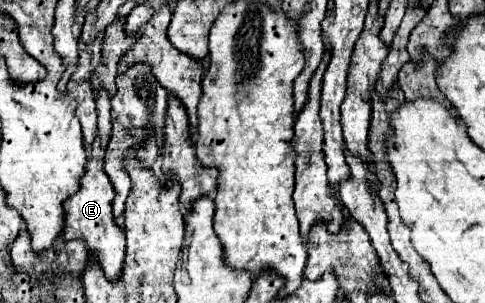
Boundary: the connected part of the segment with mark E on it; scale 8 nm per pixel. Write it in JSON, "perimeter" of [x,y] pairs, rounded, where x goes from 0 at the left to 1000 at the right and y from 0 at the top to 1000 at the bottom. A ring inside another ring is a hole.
{"perimeter":[[[214,290],[202,297],[198,317],[198,370],[202,370],[202,429],[198,429],[198,462],[190,469],[190,508],[186,528],[177,541],[177,568],[165,587],[165,620],[157,640],[148,640],[140,660],[132,660],[132,792],[173,792],[186,818],[186,832],[202,851],[206,878],[214,884],[219,917],[235,924],[239,911],[247,911],[252,891],[252,865],[256,865],[256,838],[260,838],[260,785],[256,785],[256,759],[239,739],[235,713],[231,713],[231,653],[235,653],[235,627],[231,607],[223,594],[223,581],[214,574],[214,502],[219,502],[219,475],[227,455],[227,317]]]}

